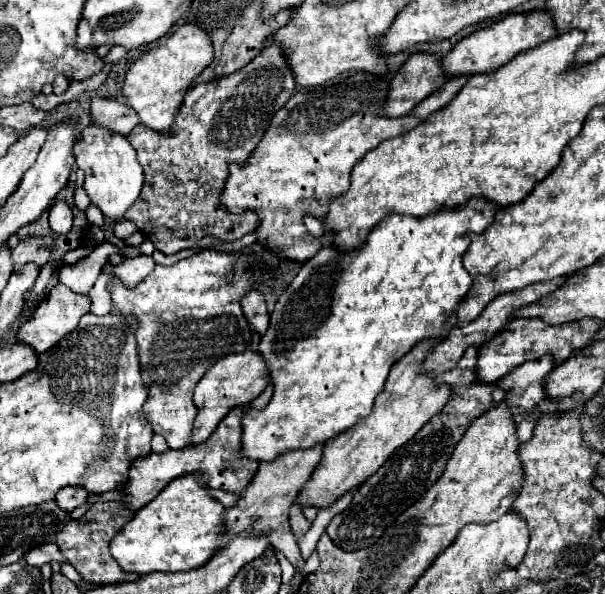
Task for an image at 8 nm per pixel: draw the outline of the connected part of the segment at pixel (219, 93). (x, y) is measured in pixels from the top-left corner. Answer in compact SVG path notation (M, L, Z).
M252 60L236 74L190 88L170 130L156 132L142 124L132 128L126 138L138 152L138 162L144 168L144 188L124 218L132 220L154 242L156 250L164 254L194 248L206 234L232 242L254 232L258 228L254 210L234 214L220 204L224 180L228 180L230 164L244 164L254 152L270 126L268 118L292 94L294 90L284 90L284 78L272 74L268 62Z

